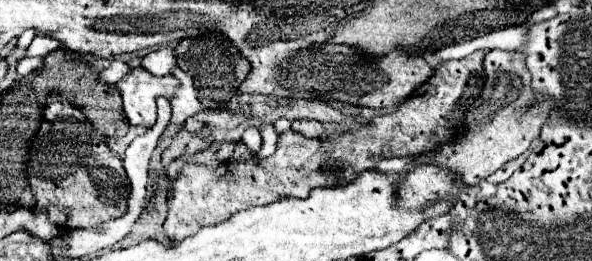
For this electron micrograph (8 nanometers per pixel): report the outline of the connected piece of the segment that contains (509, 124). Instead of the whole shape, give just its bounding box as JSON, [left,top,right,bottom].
[418,50,552,186]

